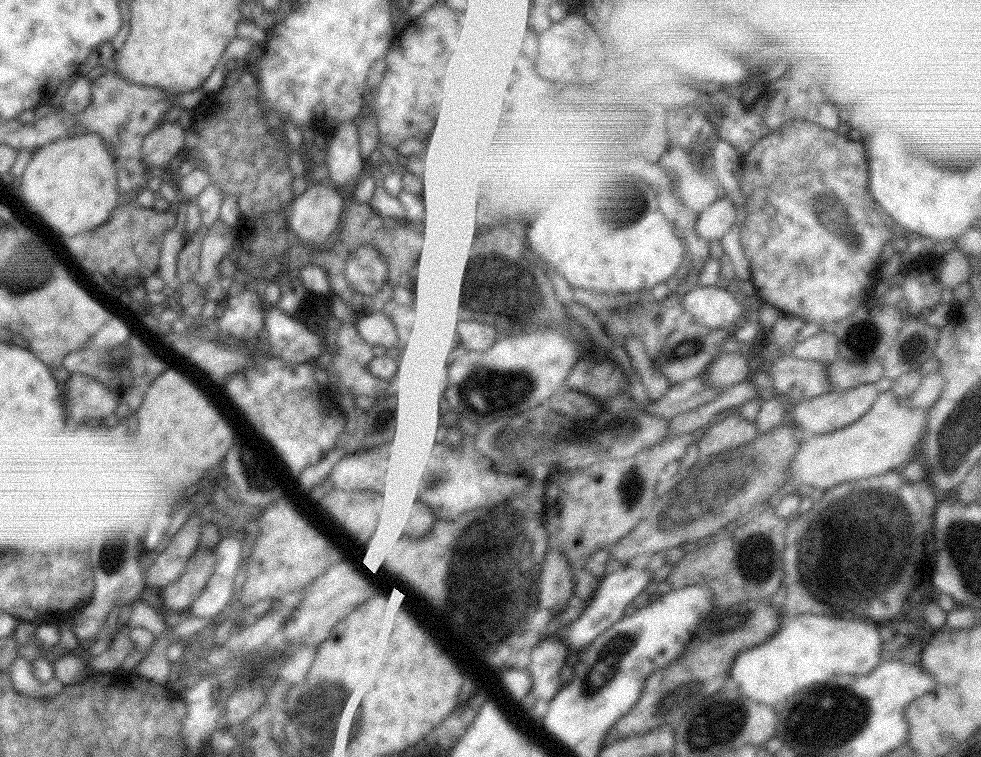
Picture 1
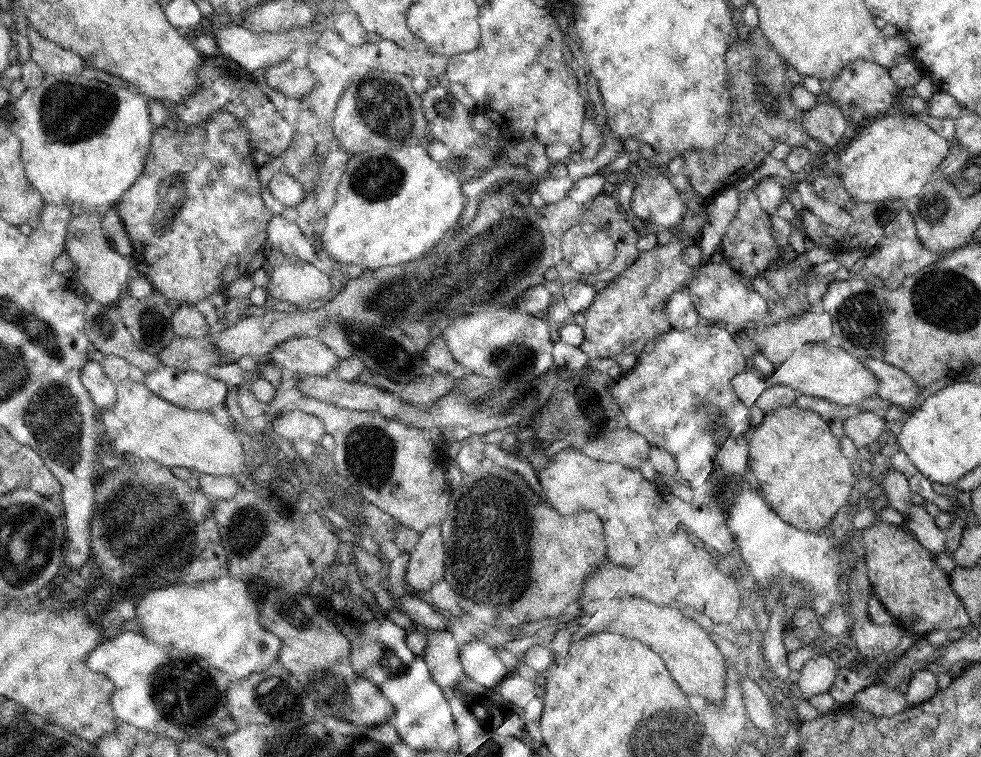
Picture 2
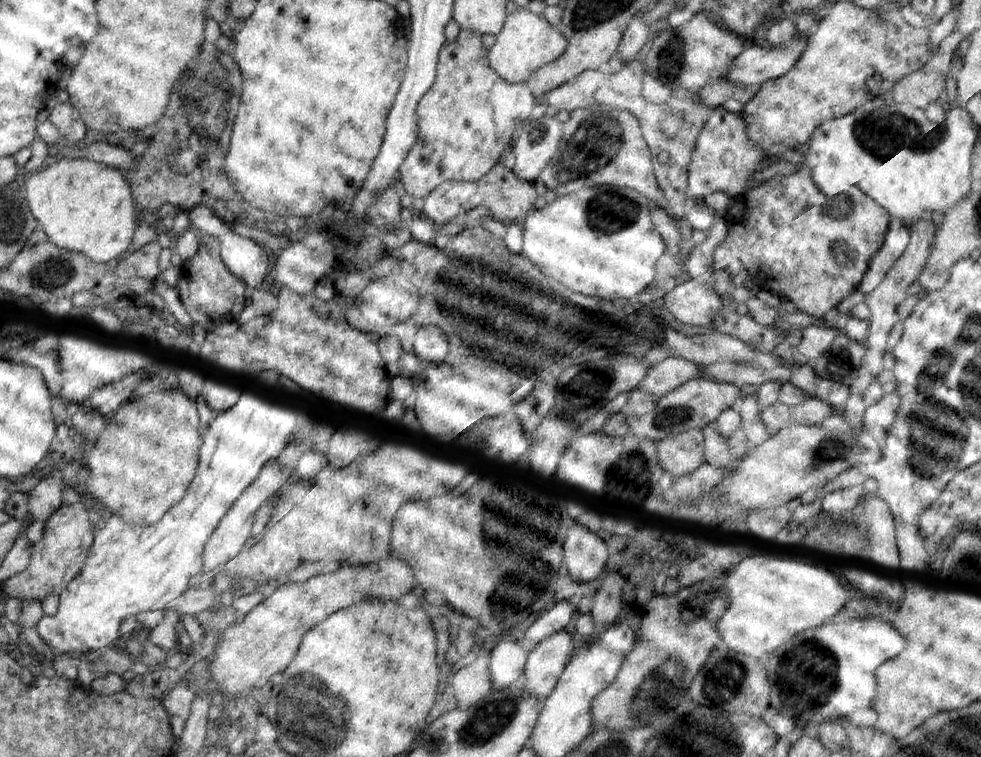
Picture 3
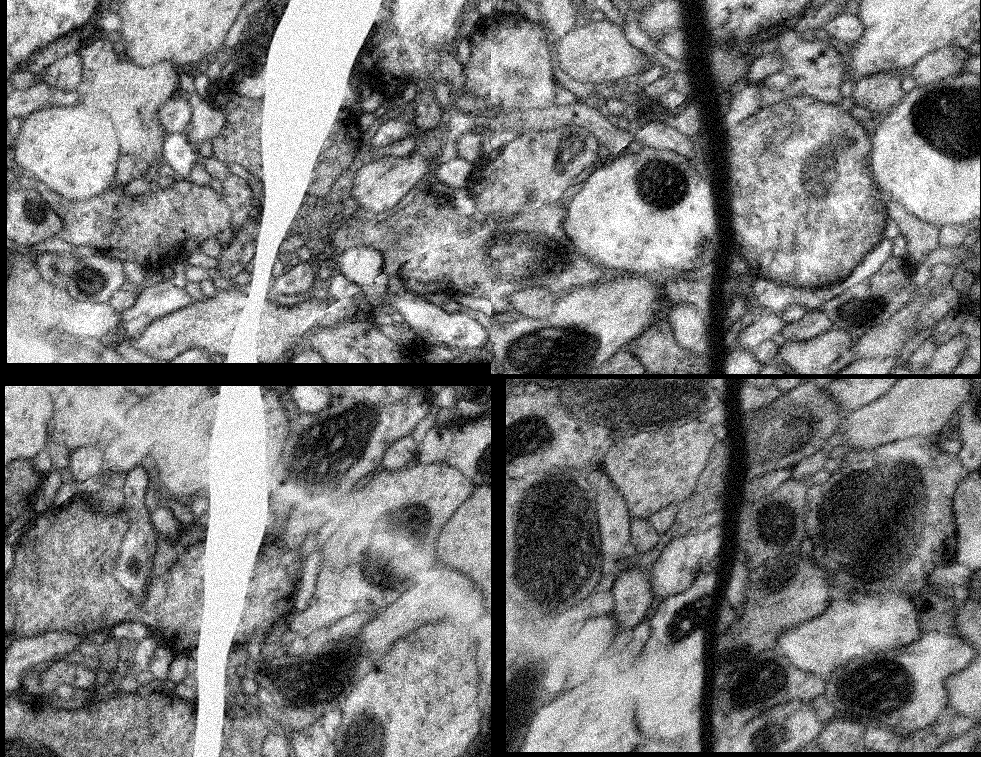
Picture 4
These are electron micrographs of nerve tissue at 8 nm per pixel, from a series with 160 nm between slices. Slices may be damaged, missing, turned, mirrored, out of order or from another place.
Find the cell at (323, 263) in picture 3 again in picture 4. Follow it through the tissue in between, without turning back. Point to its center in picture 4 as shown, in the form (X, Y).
(381, 183)

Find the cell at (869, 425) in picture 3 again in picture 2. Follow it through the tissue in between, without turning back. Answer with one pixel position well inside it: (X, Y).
(102, 392)

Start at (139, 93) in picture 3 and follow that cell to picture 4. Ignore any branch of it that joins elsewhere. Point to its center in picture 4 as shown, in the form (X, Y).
(181, 5)

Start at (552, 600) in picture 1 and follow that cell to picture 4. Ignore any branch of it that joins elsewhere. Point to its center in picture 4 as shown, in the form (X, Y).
(614, 521)

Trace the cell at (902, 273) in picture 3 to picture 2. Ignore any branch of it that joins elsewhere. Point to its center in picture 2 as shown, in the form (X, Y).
(102, 271)

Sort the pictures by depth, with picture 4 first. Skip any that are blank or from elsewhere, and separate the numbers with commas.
4, 1, 2, 3

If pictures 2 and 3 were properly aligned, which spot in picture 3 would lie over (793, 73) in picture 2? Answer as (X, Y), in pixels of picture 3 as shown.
(182, 113)

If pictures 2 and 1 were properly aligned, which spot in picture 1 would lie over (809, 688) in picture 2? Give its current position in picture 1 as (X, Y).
(157, 662)

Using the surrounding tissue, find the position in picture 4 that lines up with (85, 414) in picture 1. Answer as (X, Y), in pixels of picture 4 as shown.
(72, 443)

